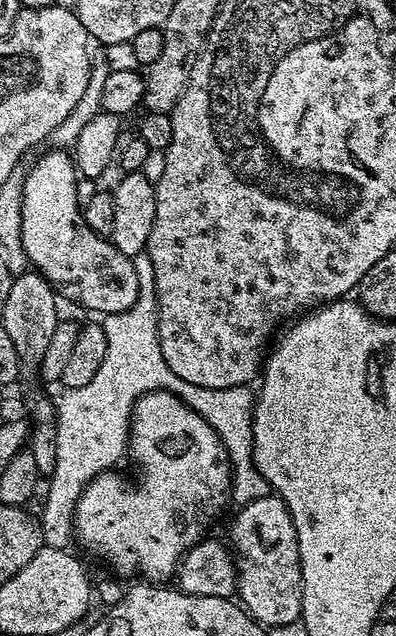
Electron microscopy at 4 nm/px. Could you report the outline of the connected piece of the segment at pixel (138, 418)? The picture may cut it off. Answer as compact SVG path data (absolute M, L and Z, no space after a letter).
M154 390L135 402L131 409L129 454L139 465L139 483L126 486L115 472L98 474L85 492L81 492L81 500L77 500L73 534L89 553L104 558L116 570L116 575L139 570L143 577L140 579L151 584L163 584L170 574L172 577L178 571L183 553L204 537L207 521L217 517L223 505L228 505L231 462L222 440L217 432L213 432L211 425L168 390Z

